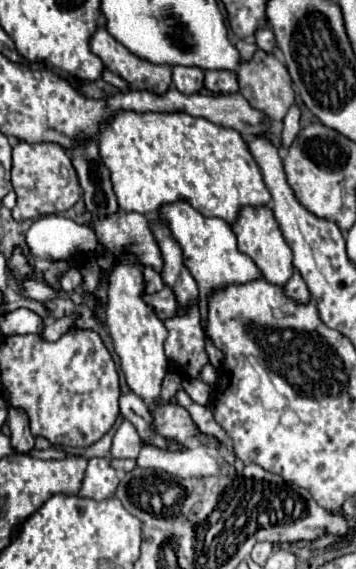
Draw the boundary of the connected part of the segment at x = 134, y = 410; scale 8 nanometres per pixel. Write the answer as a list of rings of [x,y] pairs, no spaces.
[[[133,392],[121,394],[119,408],[121,408],[123,418],[129,420],[137,428],[137,432],[145,444],[157,446],[161,450],[171,450],[171,452],[185,452],[187,450],[185,444],[181,444],[177,440],[167,440],[161,434],[157,434],[157,430],[153,428],[153,416],[151,416],[147,404],[137,394],[133,394]]]

